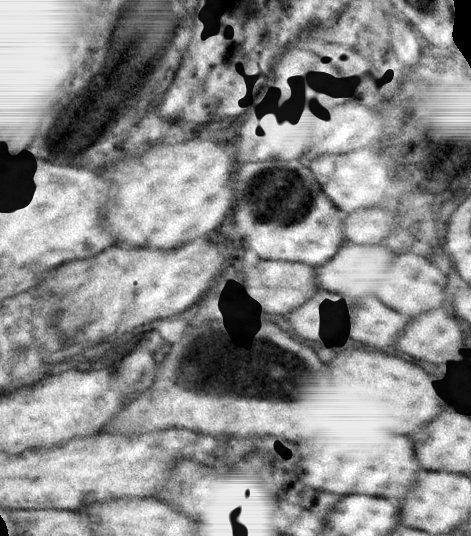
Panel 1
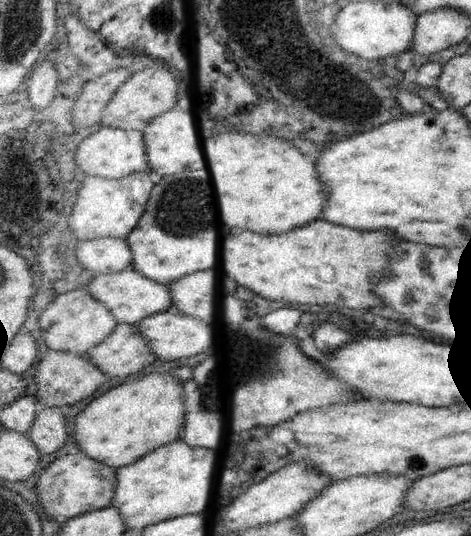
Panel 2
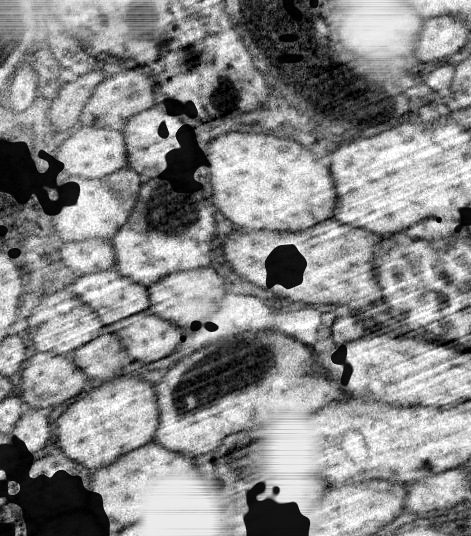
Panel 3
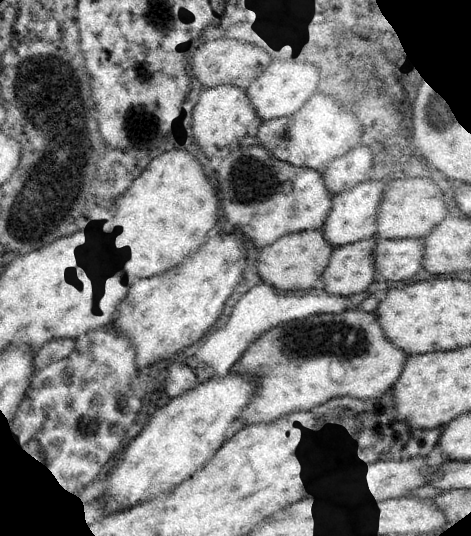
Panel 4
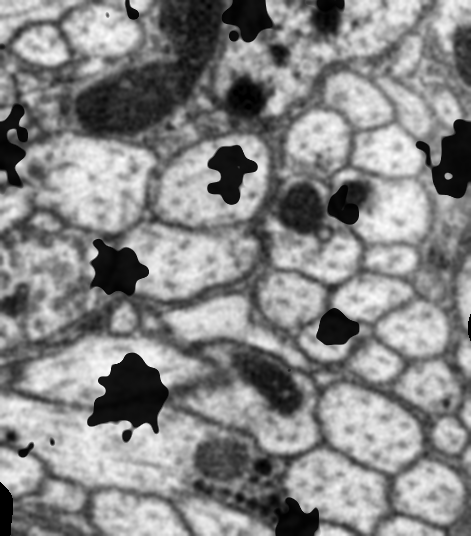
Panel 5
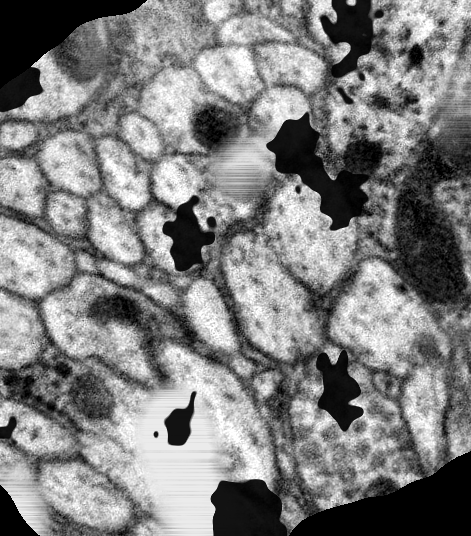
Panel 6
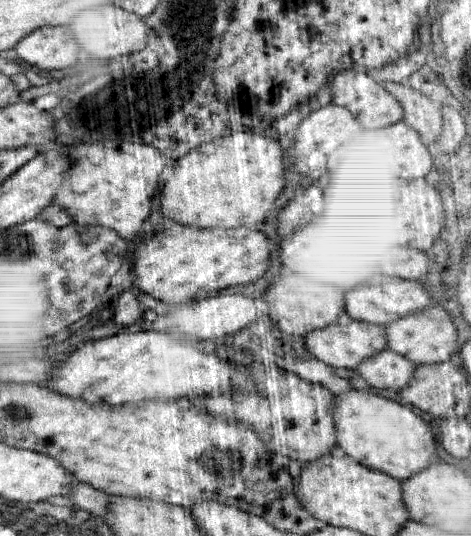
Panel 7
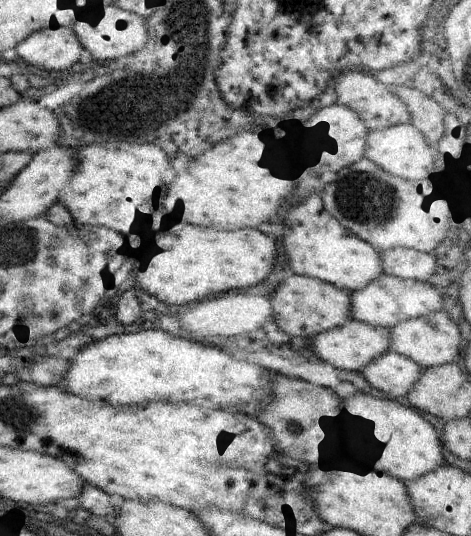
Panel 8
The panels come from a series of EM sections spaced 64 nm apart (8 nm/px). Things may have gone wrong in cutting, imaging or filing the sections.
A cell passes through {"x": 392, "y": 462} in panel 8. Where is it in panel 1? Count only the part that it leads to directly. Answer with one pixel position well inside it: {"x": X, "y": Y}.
{"x": 370, "y": 387}

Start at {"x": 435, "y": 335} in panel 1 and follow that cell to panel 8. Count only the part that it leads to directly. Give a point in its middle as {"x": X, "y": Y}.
{"x": 443, "y": 391}

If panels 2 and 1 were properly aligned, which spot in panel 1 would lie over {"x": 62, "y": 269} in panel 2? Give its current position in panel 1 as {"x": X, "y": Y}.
{"x": 416, "y": 231}

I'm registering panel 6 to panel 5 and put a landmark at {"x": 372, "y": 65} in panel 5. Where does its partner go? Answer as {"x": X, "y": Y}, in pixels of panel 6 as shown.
{"x": 311, "y": 36}

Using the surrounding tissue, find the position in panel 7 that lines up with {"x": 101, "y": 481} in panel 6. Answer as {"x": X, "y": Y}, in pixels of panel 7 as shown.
{"x": 149, "y": 504}

